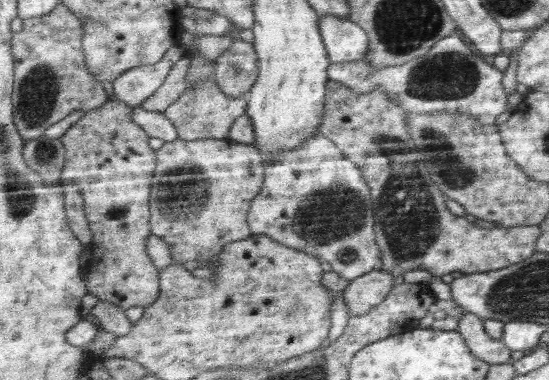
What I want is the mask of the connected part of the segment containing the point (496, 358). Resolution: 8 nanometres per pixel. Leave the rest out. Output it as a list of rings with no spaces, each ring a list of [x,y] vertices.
[[[463,310],[461,320],[458,320],[457,331],[469,344],[470,351],[478,358],[493,364],[512,362],[511,350],[504,345],[502,339],[494,339],[488,336],[484,330],[483,319],[472,312]]]

